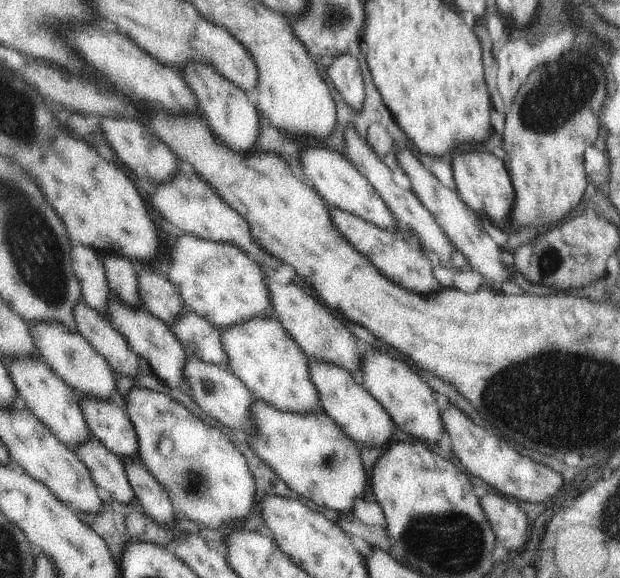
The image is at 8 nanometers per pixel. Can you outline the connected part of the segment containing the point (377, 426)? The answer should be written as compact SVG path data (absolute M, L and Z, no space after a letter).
M316 358L308 360L308 374L320 396L320 408L334 420L334 424L339 426L344 434L366 450L374 446L386 449L391 444L395 428L393 418L390 418L390 414L380 406L376 398L372 398L372 394L368 394L368 390L362 388L358 376L350 374L346 368Z

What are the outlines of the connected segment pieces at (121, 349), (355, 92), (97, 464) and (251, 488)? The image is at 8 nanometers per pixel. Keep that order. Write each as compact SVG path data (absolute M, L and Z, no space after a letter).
M84 300L74 306L76 330L96 352L107 358L110 368L122 376L136 376L140 372L140 356L130 348L123 334L116 332L105 315L90 308Z
M346 53L332 58L330 64L323 64L330 82L354 112L360 112L366 102L366 88L357 57L356 53Z
M91 435L84 444L76 446L73 451L86 465L96 486L108 492L108 497L122 504L134 500L136 494L126 478L121 457L108 450L98 438Z
M146 387L131 388L124 400L124 410L138 437L138 456L152 476L166 489L176 514L191 520L191 524L196 522L216 530L230 522L242 522L244 517L248 518L254 512L258 500L254 476L246 464L244 454L232 446L232 440L222 430L210 428L178 401Z

